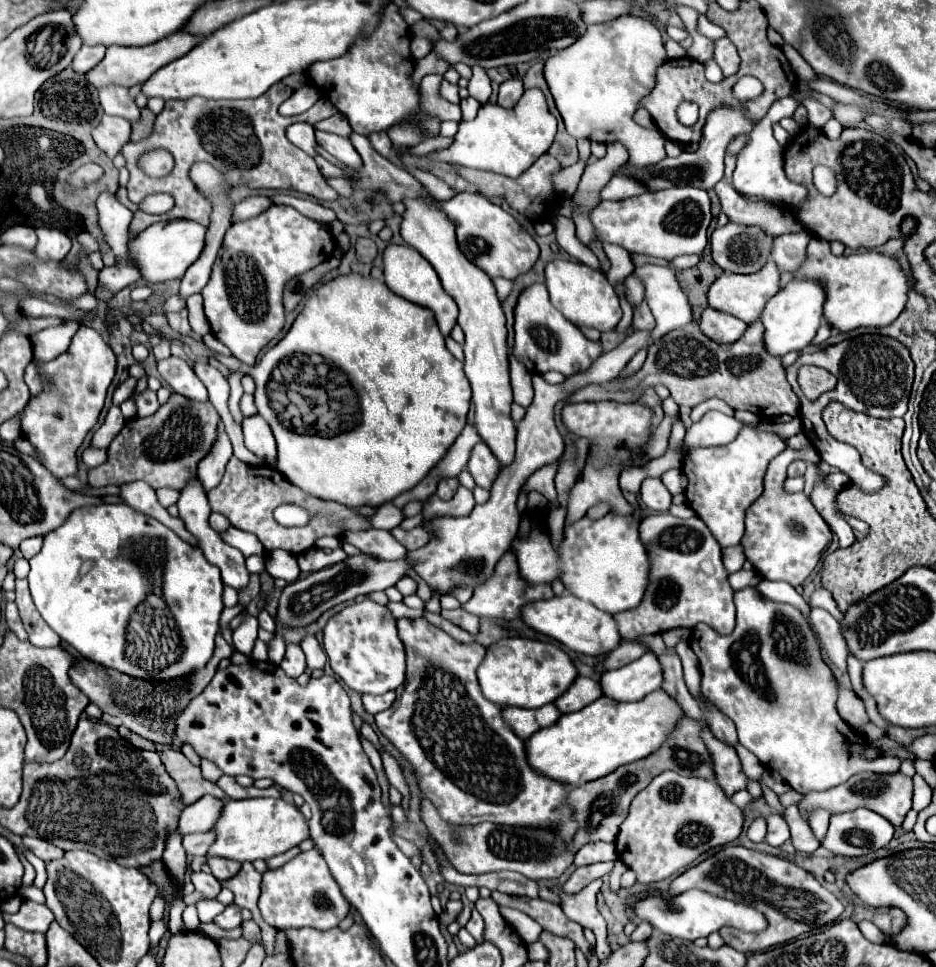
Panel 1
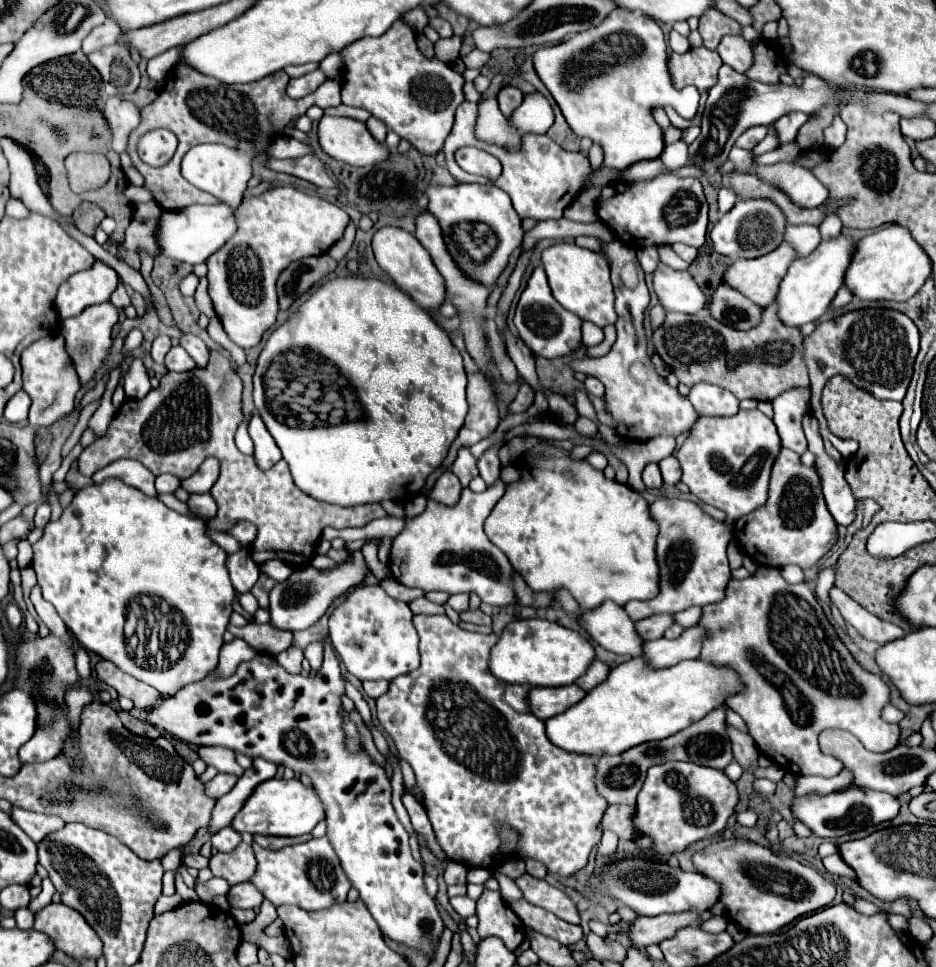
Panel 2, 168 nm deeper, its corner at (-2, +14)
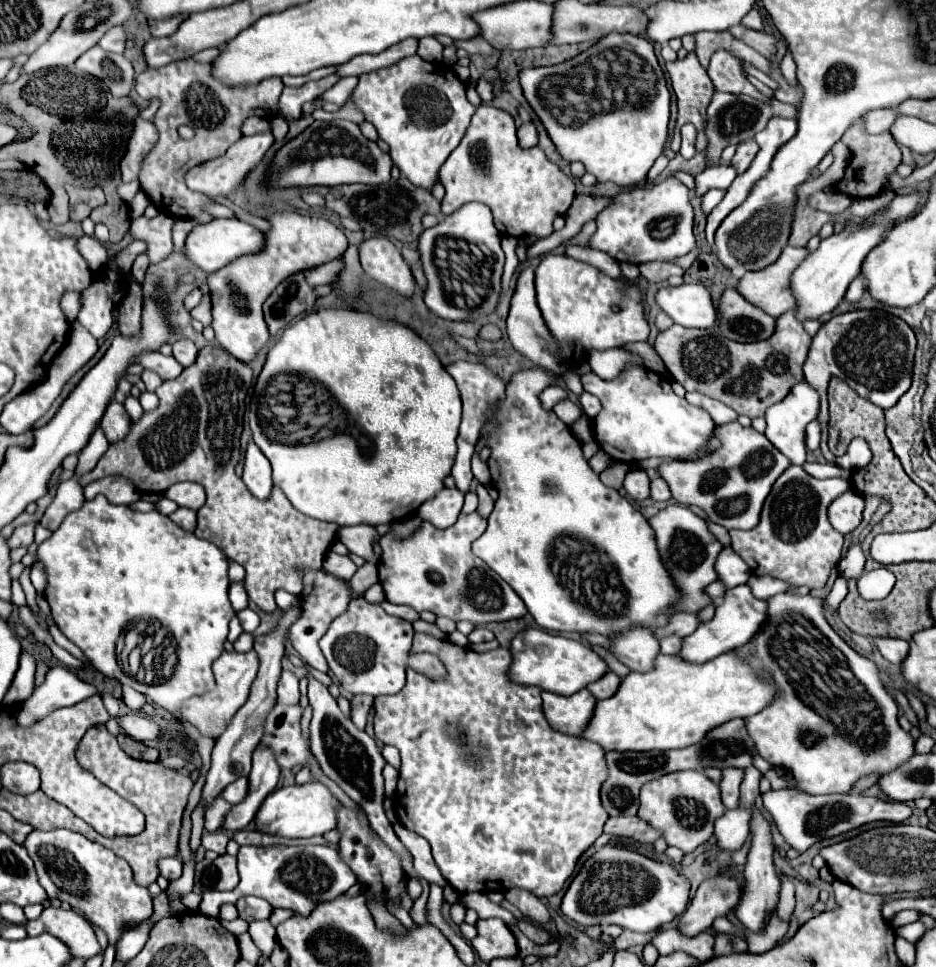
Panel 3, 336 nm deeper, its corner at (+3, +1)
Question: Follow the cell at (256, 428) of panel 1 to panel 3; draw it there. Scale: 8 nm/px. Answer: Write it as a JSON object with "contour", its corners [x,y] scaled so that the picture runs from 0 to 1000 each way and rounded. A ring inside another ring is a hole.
{"contour":[[[271,457],[265,459],[263,474],[261,474],[261,501],[274,513],[276,517],[284,517],[291,509],[291,494],[288,494],[288,478],[284,478],[284,472],[271,461]]]}

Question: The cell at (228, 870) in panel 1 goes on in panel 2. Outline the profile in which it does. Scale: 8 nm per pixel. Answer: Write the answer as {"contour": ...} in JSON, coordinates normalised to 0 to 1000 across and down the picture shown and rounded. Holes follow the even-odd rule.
{"contour":[[[243,855],[243,857],[236,857],[234,861],[230,861],[225,866],[225,872],[228,872],[228,878],[232,878],[236,882],[245,882],[247,878],[251,878],[257,872],[257,863],[253,859],[249,859],[247,855]]]}

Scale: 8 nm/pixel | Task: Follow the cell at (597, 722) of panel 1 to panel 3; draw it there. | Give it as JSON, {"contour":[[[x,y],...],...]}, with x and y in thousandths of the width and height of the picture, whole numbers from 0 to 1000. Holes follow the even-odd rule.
{"contour":[[[784,672],[776,674],[771,678],[765,678],[752,687],[735,687],[735,683],[729,683],[724,676],[718,676],[718,678],[705,676],[701,680],[699,693],[688,695],[688,697],[673,695],[669,701],[665,701],[665,707],[654,722],[639,724],[635,740],[632,740],[628,753],[624,755],[624,759],[620,759],[620,761],[641,769],[647,778],[650,776],[692,778],[692,776],[733,774],[733,771],[746,769],[754,761],[754,755],[761,755],[763,751],[769,751],[771,747],[810,738],[818,730],[823,730],[823,726],[827,726],[827,722],[829,722],[829,714],[821,705],[821,701],[810,697]]]}

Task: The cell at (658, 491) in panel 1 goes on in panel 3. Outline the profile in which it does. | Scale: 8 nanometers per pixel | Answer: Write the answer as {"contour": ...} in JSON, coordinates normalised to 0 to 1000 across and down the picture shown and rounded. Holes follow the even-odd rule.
{"contour":[[[673,486],[667,494],[667,507],[675,517],[694,515],[694,494],[688,486]]]}

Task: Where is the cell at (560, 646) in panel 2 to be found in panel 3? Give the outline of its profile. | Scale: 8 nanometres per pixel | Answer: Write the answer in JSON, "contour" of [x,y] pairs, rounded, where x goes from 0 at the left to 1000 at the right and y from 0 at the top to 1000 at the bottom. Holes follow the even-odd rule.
{"contour":[[[564,649],[547,662],[547,689],[545,689],[545,701],[553,707],[562,709],[577,709],[579,714],[609,720],[628,707],[643,701],[643,697],[650,695],[650,687],[641,676],[637,676],[630,668],[609,662],[596,656],[585,656],[577,649]]]}

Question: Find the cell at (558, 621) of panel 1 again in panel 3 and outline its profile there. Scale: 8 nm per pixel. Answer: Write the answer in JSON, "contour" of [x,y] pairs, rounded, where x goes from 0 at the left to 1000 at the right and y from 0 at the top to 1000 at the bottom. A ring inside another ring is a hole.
{"contour":[[[677,649],[669,656],[660,656],[652,662],[656,676],[677,695],[690,695],[699,691],[699,680],[705,674],[705,664],[692,649]]]}

